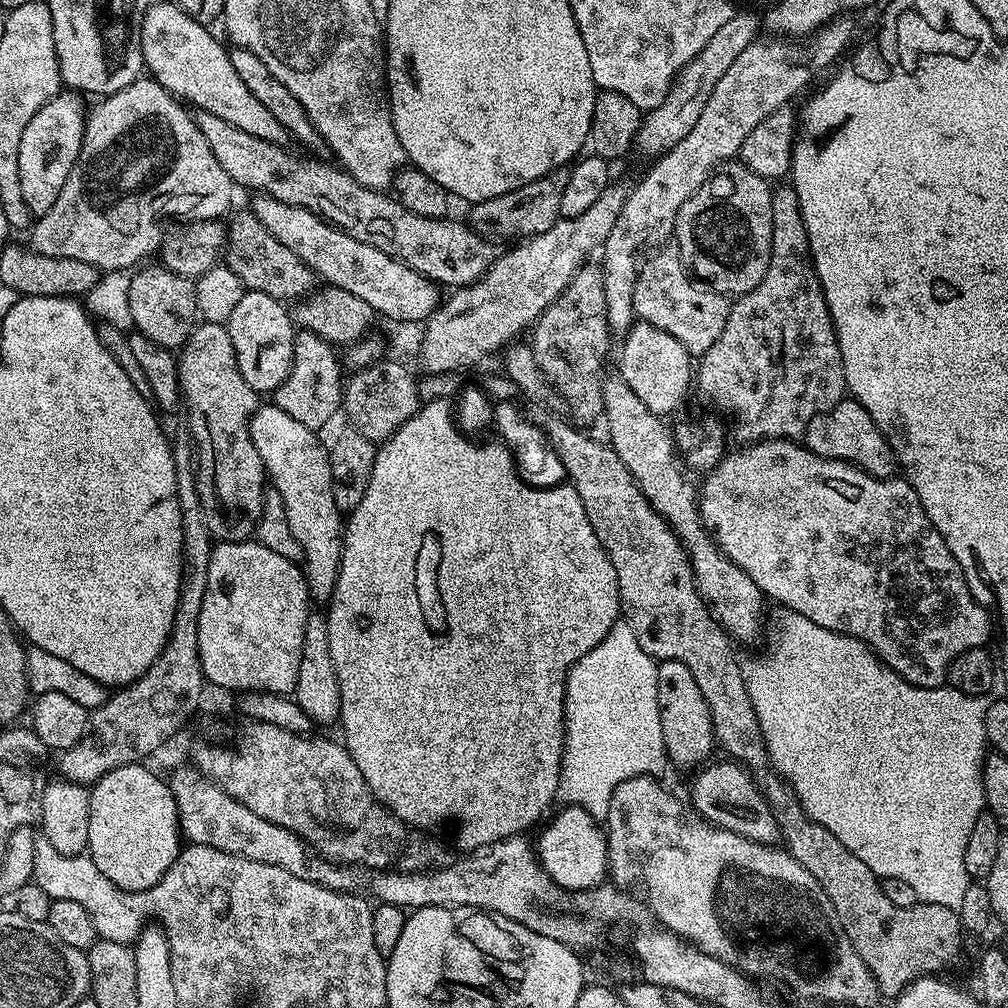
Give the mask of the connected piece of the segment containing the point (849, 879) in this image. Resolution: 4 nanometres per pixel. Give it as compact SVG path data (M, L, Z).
M775 771L758 776L758 783L772 808L780 827L780 835L792 857L826 890L842 930L850 938L854 950L866 962L870 974L885 997L895 998L919 976L940 974L960 956L966 933L960 925L957 909L917 902L913 908L894 906L886 898L881 877L876 876L862 858L855 856L826 826L814 822L806 814L796 796L796 790Z

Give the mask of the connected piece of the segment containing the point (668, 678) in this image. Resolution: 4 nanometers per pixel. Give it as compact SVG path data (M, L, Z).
M659 661L656 673L664 750L673 765L676 763L680 768L695 769L711 757L708 755L711 754L712 747L715 749L718 744L716 735L712 732L712 719L706 698L702 698L702 690L698 690L694 674L690 674L690 670L682 662Z

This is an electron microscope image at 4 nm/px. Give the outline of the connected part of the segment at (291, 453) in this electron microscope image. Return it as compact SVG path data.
M274 403L267 404L265 408L264 405L257 407L252 413L248 433L262 458L271 485L282 498L292 536L298 538L298 546L302 546L302 571L304 581L308 584L309 597L313 601L327 602L332 599L338 578L346 527L332 493L329 449L319 440L320 436L315 431L290 418Z

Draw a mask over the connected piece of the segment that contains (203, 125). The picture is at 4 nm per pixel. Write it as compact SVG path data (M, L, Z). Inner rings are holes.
M197 111L194 119L214 158L218 158L218 166L226 170L233 185L240 187L241 184L244 188L253 188L253 193L310 210L333 228L350 234L350 238L366 246L374 246L374 250L382 250L382 254L396 257L437 285L474 284L496 261L497 245L489 237L469 228L467 223L460 221L459 224L453 218L422 218L406 210L391 195L388 197L383 191L362 186L343 167L331 168L324 164L328 162L314 158L303 160L287 152L287 147L254 138L254 134L246 134L246 130L238 130L238 126L222 122L222 118L215 114Z

